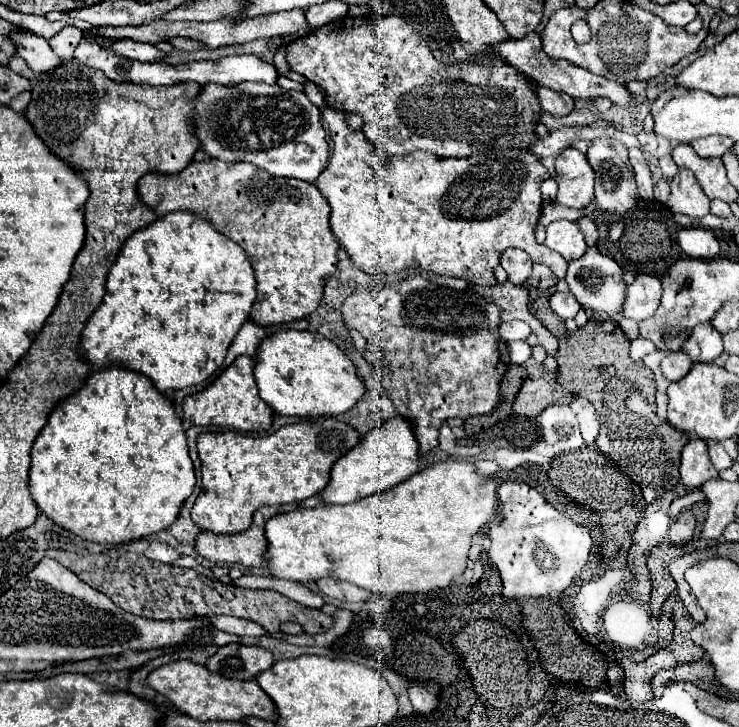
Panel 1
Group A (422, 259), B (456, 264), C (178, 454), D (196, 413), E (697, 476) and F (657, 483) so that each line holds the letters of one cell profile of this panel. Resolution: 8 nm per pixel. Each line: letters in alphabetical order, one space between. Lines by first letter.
A B
C
D
E
F

